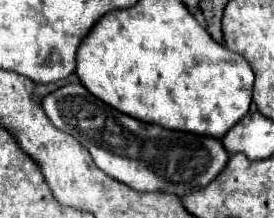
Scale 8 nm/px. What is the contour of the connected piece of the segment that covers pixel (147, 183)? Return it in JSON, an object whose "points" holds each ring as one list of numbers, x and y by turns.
{"points":[[66,85,50,93,42,107,50,121,64,133,76,137,92,155,94,163,116,181,136,191,162,191,184,195,206,187,228,163,222,141,182,131,168,131,132,119,96,99,84,85]]}

